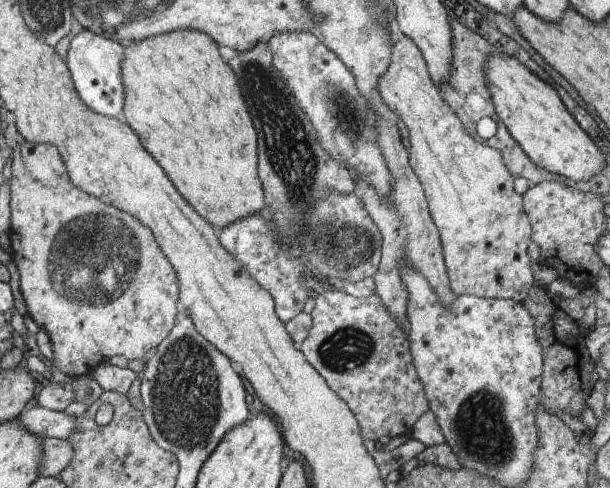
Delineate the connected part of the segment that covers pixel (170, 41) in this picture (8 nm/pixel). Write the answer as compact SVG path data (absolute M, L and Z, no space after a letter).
M177 30L126 44L128 59L123 59L123 83L128 83L128 103L124 103L123 112L129 127L144 139L144 147L164 163L164 171L172 175L172 183L184 191L184 199L188 199L208 223L224 228L237 220L257 215L264 207L264 193L258 179L260 131L256 147L256 119L250 121L252 107L248 107L248 95L244 95L240 75L234 75L236 67L232 67L232 71L230 65L222 61L214 40L197 30Z

